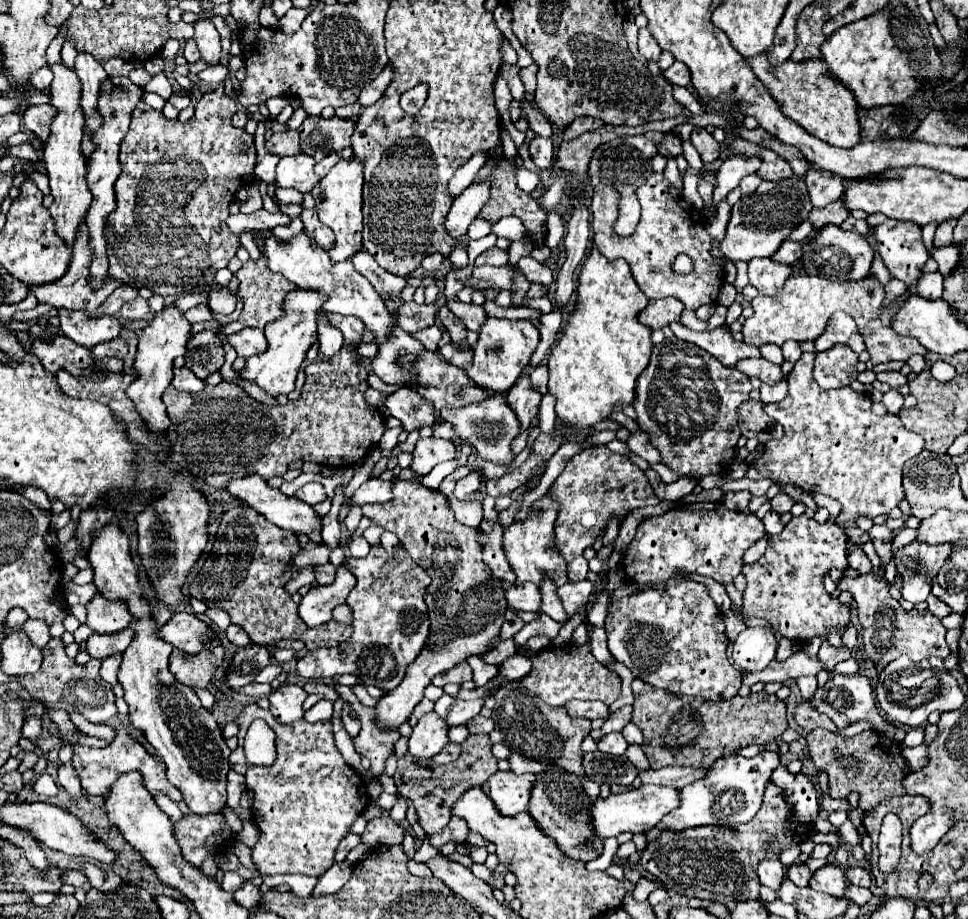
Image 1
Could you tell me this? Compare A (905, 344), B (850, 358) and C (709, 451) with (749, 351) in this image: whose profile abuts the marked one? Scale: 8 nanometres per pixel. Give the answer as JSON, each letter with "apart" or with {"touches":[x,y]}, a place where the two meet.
{"A":{"touches":[750,344]},"B":"apart","C":{"touches":[705,351]}}

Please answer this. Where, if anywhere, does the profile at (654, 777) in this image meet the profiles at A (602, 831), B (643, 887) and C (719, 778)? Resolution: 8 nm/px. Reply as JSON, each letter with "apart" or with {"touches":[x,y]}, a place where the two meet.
{"A":{"touches":[661,785]},"B":"apart","C":{"touches":[694,781]}}

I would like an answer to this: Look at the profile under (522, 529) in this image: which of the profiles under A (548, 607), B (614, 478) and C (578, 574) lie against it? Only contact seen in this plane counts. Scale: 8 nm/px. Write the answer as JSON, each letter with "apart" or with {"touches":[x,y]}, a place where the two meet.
{"A":{"touches":[550,578]},"B":{"touches":[554,527]},"C":{"touches":[566,572]}}

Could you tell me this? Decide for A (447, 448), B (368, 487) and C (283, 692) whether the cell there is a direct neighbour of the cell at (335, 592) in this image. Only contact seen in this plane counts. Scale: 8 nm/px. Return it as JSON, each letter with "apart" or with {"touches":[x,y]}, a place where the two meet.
{"A":"apart","B":"apart","C":"apart"}

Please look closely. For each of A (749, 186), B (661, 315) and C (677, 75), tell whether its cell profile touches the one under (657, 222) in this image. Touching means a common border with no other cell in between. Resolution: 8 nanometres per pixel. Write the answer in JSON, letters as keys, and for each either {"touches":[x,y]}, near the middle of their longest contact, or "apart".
{"A":"apart","B":{"touches":[670,296]},"C":"apart"}

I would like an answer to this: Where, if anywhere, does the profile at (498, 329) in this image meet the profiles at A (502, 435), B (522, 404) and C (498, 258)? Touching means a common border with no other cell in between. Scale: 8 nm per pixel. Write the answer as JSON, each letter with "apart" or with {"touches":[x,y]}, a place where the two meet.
{"A":{"touches":[497,393]},"B":{"touches":[515,383]},"C":"apart"}

